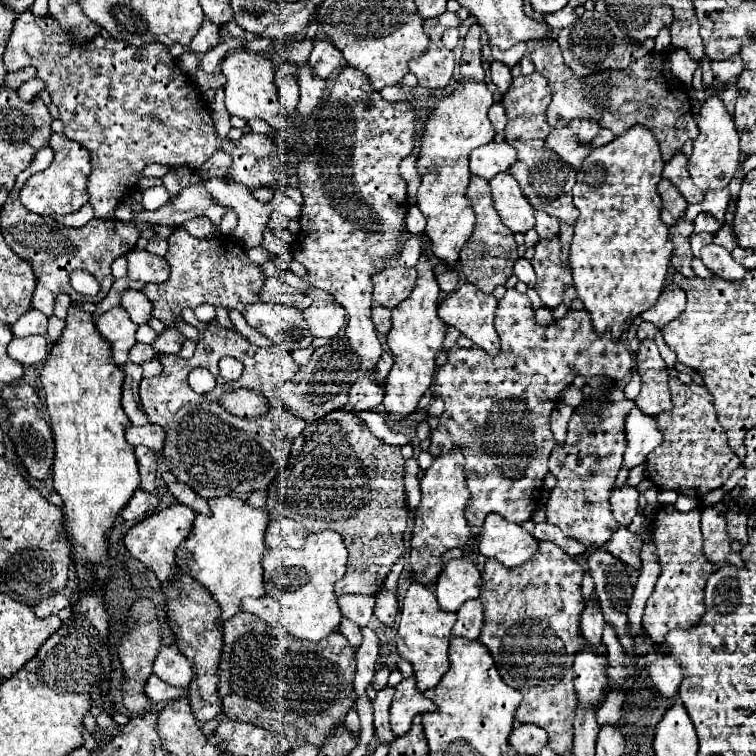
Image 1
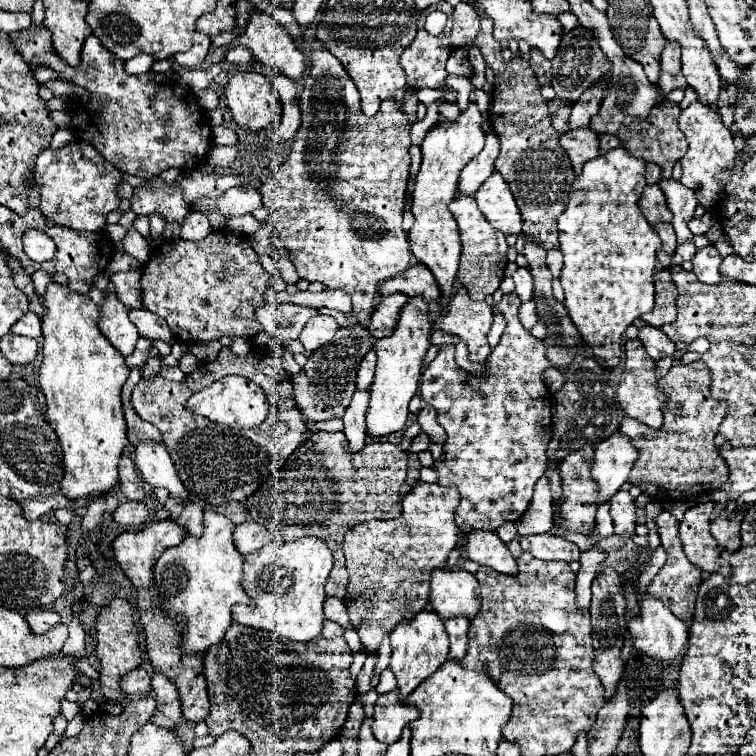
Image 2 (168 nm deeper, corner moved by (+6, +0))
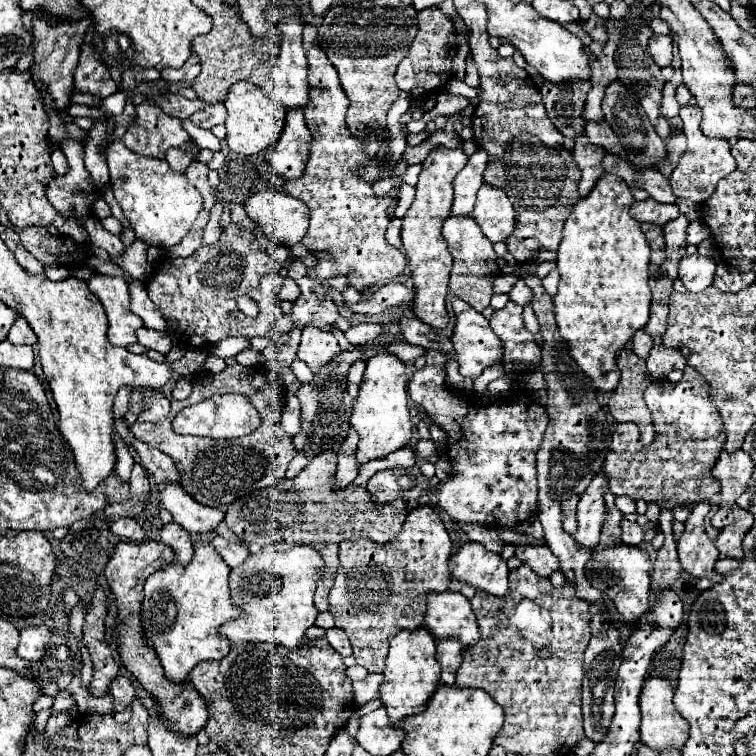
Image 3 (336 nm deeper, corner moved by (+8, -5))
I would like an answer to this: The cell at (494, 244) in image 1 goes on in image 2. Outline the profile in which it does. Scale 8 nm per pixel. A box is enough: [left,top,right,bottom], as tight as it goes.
[448,193,508,299]

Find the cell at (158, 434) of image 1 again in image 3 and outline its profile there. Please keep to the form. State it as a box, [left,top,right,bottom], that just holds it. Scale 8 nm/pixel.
[160,486,224,534]

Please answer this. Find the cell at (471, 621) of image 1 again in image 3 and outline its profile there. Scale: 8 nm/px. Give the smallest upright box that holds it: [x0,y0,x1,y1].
[436,638,462,686]

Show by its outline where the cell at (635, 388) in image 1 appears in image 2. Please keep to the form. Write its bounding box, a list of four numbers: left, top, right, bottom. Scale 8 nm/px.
[592,431,638,503]

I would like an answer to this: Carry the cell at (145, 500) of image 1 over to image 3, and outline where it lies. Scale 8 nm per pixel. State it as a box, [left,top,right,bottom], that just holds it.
[110,518,144,542]

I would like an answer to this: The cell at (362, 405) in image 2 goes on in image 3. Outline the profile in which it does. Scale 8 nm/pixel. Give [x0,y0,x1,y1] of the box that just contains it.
[336,430,358,490]

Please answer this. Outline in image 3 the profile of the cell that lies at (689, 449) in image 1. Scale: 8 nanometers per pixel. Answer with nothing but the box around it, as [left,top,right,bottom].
[604,366,726,508]

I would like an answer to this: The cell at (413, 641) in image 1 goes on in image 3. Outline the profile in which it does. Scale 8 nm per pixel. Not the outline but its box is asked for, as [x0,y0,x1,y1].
[380,628,440,726]

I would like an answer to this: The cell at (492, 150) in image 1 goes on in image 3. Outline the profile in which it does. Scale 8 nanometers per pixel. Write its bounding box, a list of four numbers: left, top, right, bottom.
[452,150,488,216]

